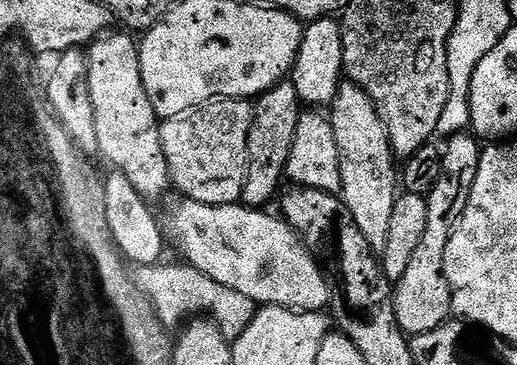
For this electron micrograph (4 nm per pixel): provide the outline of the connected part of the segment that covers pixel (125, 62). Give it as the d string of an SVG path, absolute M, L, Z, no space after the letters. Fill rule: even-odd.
M120 32L98 36L87 49L97 153L105 156L116 172L127 175L137 193L152 199L171 189L167 159L161 146L161 126L143 87L138 42L132 41L128 32Z

